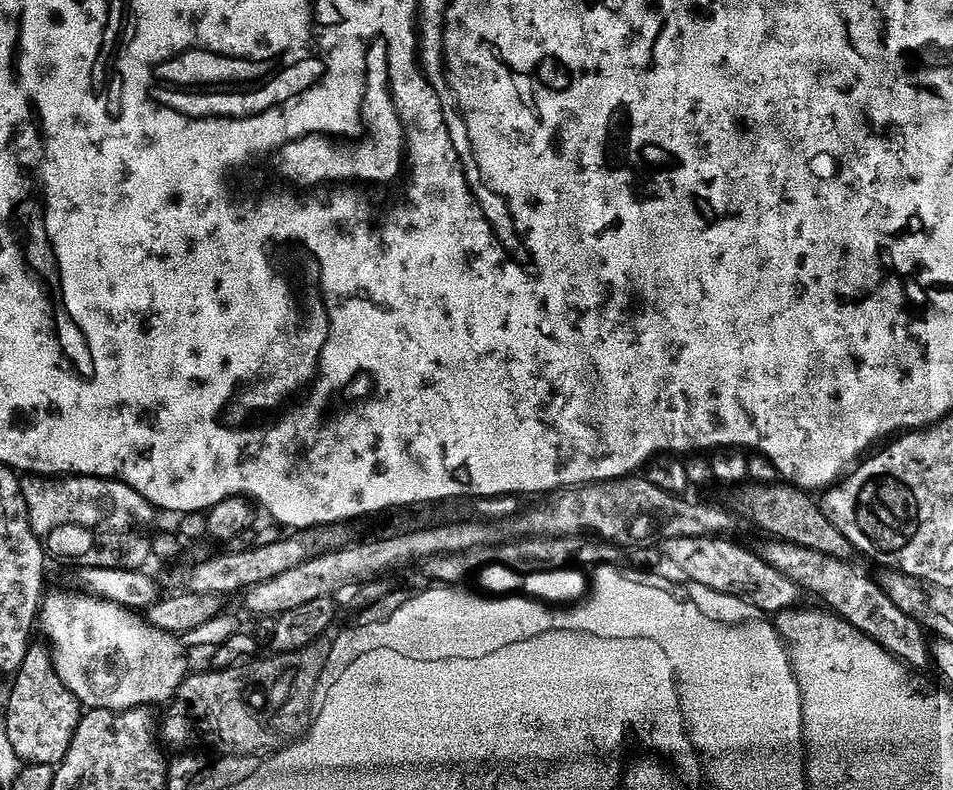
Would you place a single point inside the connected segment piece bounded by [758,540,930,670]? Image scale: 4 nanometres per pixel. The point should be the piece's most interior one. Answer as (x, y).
(863, 602)

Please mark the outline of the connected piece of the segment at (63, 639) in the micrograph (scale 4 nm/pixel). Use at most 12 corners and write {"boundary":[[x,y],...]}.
{"boundary":[[50,592],[52,663],[85,709],[163,705],[189,668],[133,609]]}

